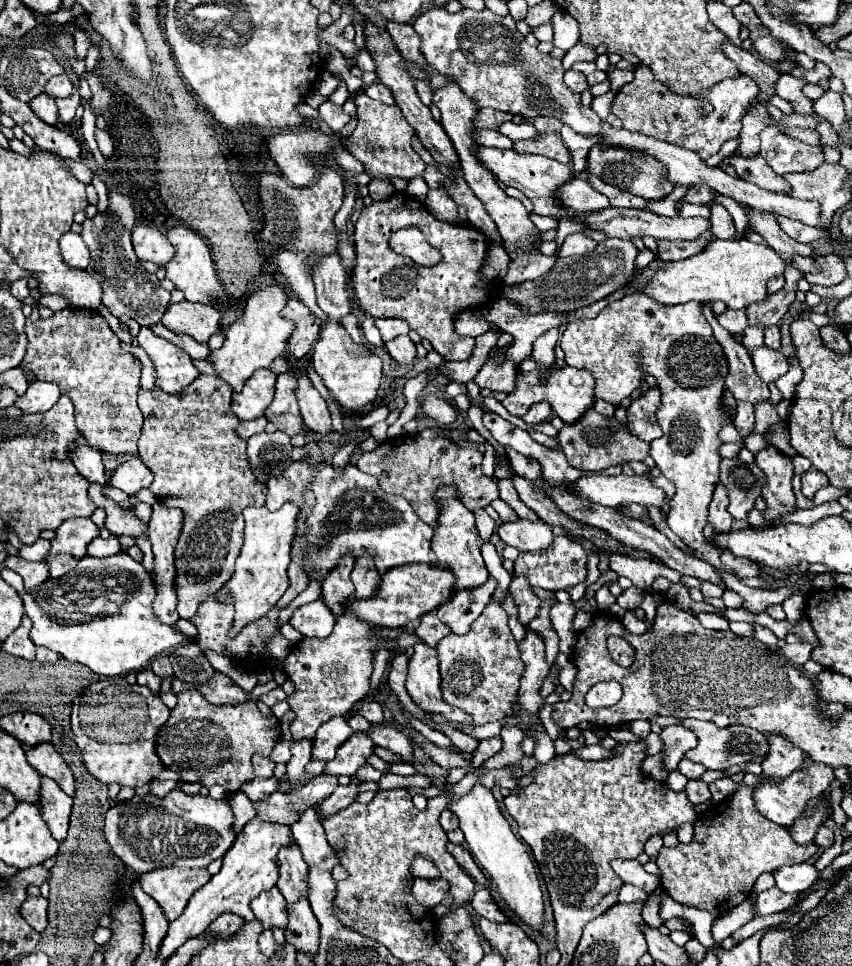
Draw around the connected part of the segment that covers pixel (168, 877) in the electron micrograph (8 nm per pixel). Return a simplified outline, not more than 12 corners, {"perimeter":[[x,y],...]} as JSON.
{"perimeter":[[163,867],[140,875],[169,921],[209,881],[207,869]]}

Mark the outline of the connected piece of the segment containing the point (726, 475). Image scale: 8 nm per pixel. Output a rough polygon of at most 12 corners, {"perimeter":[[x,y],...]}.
{"perimeter":[[723,459],[729,513],[747,521],[761,497],[765,473]]}

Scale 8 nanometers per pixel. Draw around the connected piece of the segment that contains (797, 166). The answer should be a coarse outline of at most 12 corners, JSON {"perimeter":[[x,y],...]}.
{"perimeter":[[777,127],[761,133],[761,155],[779,175],[813,171],[823,149]]}

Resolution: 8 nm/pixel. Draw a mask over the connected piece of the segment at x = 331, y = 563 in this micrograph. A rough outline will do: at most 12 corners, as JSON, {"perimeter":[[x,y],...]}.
{"perimeter":[[305,461],[267,481],[267,507],[317,505],[305,571],[353,549],[385,573],[429,563],[433,529],[373,475]]}

